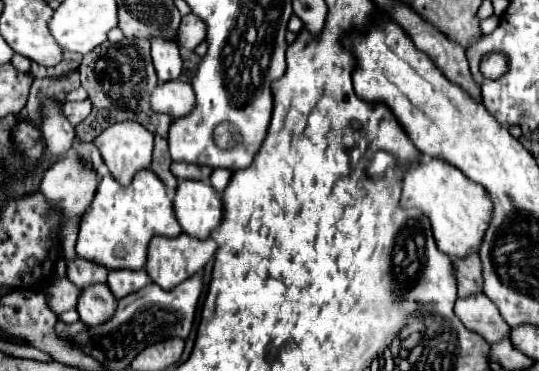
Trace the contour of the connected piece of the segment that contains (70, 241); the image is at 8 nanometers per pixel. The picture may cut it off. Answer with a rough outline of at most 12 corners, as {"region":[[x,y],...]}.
{"region":[[80,155],[58,159],[40,191],[64,211],[62,250],[74,259],[80,215],[98,173]]}

